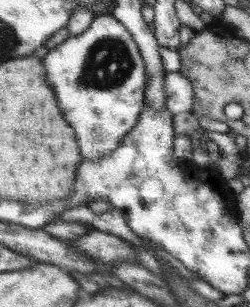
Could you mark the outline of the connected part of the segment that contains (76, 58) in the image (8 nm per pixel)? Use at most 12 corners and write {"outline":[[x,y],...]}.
{"outline":[[95,16],[42,61],[83,157],[117,149],[145,107],[125,25]]}

